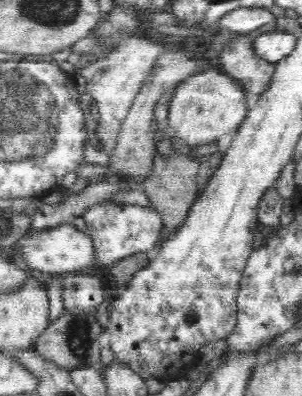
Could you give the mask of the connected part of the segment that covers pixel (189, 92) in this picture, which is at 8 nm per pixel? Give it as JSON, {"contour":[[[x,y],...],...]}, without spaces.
{"contour":[[[207,70],[190,76],[174,89],[169,104],[168,122],[171,131],[183,142],[189,142],[191,147],[215,142],[221,134],[233,134],[233,130],[238,130],[248,116],[247,110],[250,110],[245,94],[239,82],[223,72]]]}

